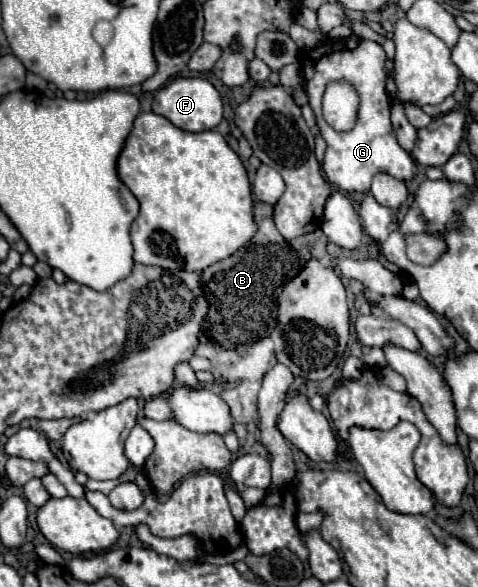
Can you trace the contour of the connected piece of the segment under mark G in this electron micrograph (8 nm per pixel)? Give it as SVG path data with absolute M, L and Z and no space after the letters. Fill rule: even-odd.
M325 41L315 45L313 49L305 49L301 55L301 69L305 81L305 93L309 97L309 105L315 111L317 125L321 129L321 137L327 143L323 157L323 171L327 179L343 191L359 191L365 193L371 187L371 179L375 173L389 173L397 179L411 179L415 175L415 161L411 155L397 143L395 131L389 121L389 95L385 91L385 51L375 41L357 41L355 51L347 49L345 41ZM331 81L347 81L359 95L357 121L349 131L335 131L323 119L323 95Z

